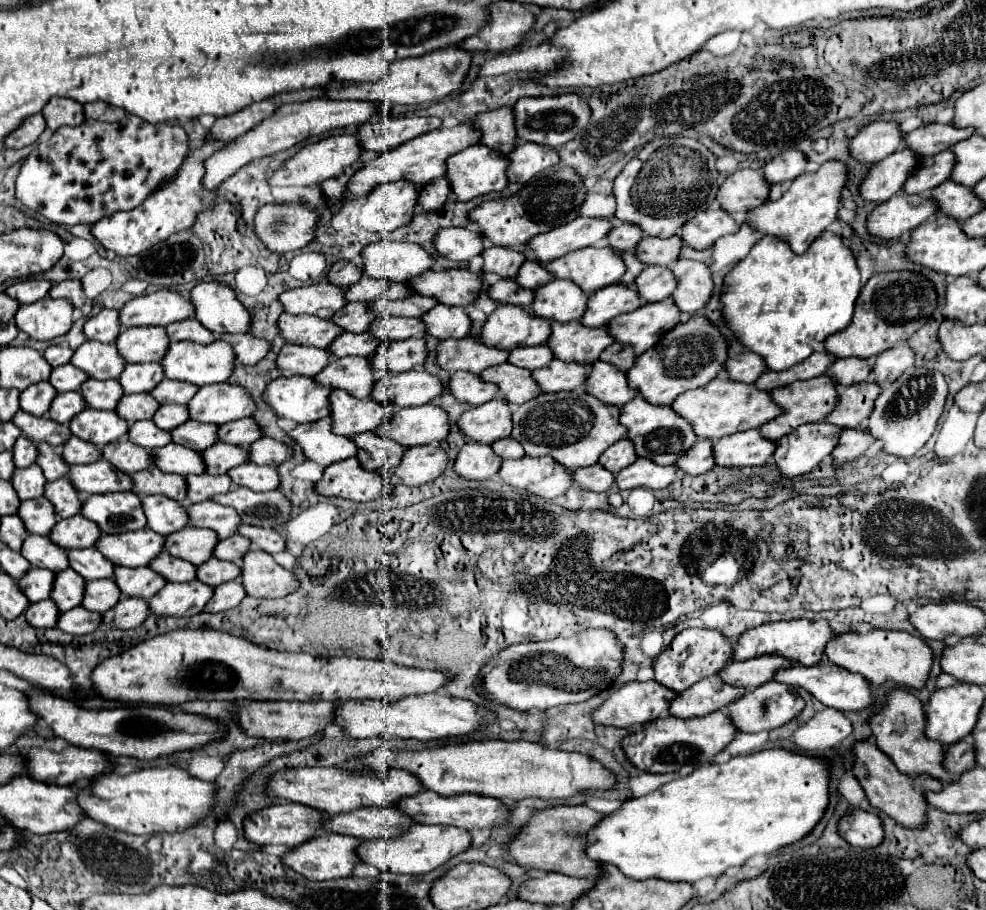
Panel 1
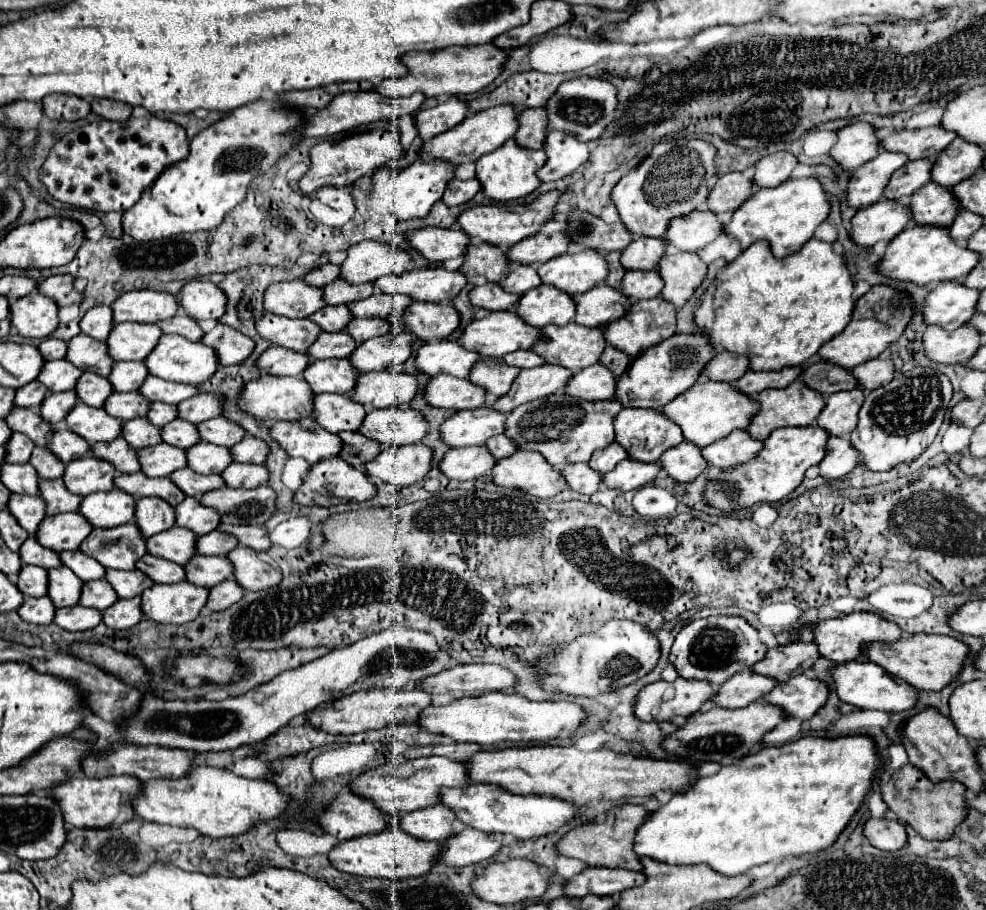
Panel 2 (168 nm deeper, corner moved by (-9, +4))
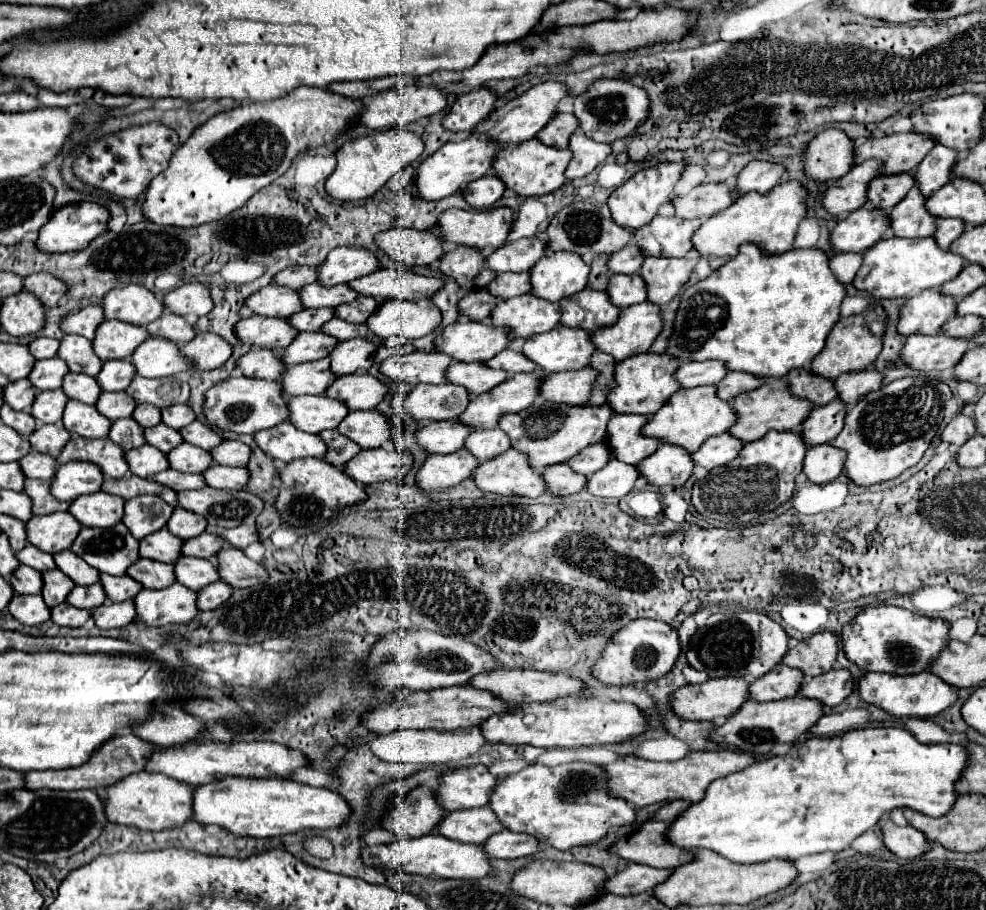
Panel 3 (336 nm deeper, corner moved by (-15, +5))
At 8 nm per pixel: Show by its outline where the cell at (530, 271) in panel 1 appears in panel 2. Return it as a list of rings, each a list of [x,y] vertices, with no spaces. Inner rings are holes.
[[[513,265],[509,271],[509,277],[505,277],[505,281],[499,283],[503,287],[503,291],[515,293],[515,295],[523,295],[529,289],[535,289],[541,285],[541,279],[537,277],[535,267],[527,267],[527,265]]]

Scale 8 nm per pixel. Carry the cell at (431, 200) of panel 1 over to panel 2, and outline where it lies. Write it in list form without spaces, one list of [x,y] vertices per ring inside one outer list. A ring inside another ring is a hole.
[[[453,179],[453,181],[449,181],[449,187],[445,189],[443,201],[445,201],[449,207],[451,207],[451,205],[465,205],[465,203],[469,203],[479,191],[481,191],[479,179],[467,179],[467,181]]]

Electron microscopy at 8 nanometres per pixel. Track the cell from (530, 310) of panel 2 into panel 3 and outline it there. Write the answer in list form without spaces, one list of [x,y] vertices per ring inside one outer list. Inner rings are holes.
[[[533,294],[501,300],[491,314],[493,326],[509,326],[513,338],[531,338],[533,334],[553,330],[561,322],[561,308]]]

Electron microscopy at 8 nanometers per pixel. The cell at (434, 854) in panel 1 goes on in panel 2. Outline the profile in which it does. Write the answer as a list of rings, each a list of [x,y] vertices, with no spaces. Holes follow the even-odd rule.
[[[467,827],[443,843],[441,863],[455,867],[483,863],[489,857],[493,857],[501,847],[503,847],[501,833],[485,833]]]

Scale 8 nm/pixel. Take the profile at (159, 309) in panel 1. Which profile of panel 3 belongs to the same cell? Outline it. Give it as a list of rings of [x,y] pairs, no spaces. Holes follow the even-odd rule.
[[[129,284],[111,290],[103,300],[103,310],[107,318],[129,322],[135,326],[147,326],[165,312],[165,304],[147,288],[139,284]]]

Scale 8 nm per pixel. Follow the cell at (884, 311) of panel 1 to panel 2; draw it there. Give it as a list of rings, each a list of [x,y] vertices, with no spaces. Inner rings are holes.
[[[875,285],[871,287],[869,293],[865,293],[853,309],[853,319],[849,321],[849,327],[845,327],[845,331],[841,331],[841,335],[835,335],[829,343],[825,343],[825,347],[821,347],[819,357],[845,367],[845,369],[853,369],[869,359],[879,357],[893,341],[897,341],[909,319],[911,319],[911,311],[913,311],[913,301],[907,293],[901,293],[893,287],[887,285]]]

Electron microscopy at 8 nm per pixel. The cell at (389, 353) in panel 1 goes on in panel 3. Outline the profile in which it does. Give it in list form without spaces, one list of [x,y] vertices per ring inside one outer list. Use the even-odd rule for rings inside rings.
[[[353,338],[347,342],[339,342],[339,346],[329,354],[331,358],[331,370],[335,374],[355,374],[355,372],[367,372],[373,366],[373,356],[377,352],[377,346],[365,338]]]

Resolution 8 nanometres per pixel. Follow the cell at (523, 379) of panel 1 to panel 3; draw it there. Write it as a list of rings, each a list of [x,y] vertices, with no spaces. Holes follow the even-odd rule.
[[[453,362],[451,370],[447,372],[447,380],[451,384],[467,388],[473,396],[493,390],[507,380],[505,370],[493,370],[481,362]]]

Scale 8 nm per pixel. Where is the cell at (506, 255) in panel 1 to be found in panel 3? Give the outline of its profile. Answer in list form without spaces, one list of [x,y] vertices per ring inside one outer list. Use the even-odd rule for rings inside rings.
[[[459,246],[441,258],[441,272],[453,276],[461,288],[483,288],[497,274],[487,268],[487,258],[479,248]]]

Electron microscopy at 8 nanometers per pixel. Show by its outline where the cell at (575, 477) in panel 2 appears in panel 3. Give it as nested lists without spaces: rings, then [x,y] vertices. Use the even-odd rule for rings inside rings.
[[[555,464],[543,472],[547,488],[555,496],[567,496],[583,490],[587,486],[587,476],[575,472],[569,464]]]

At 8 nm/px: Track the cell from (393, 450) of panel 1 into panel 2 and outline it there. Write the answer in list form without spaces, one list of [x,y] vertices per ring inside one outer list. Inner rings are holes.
[[[341,431],[337,435],[343,441],[343,447],[341,447],[339,457],[345,459],[347,463],[351,463],[357,469],[361,469],[363,463],[371,461],[381,451],[381,445],[379,443],[375,443],[371,439],[365,439],[365,437],[357,435],[355,431]]]

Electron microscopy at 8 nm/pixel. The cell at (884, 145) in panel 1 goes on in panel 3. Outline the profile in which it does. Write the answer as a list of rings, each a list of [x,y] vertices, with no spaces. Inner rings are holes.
[[[839,128],[819,132],[805,152],[805,174],[817,182],[845,176],[855,162],[855,142]]]

